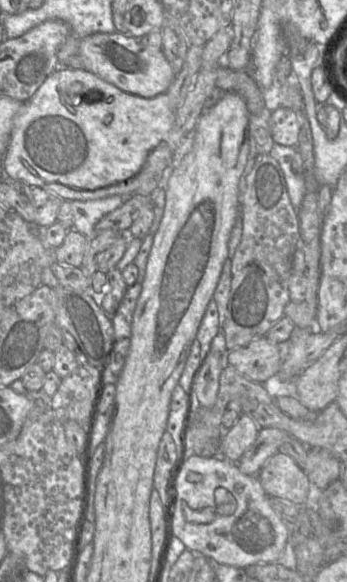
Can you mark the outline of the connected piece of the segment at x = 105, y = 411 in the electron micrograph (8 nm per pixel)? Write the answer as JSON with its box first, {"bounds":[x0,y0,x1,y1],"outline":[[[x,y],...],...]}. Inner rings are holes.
{"bounds":[90,384,116,482],"outline":[[[114,384],[101,385],[102,393],[92,434],[90,452],[92,453],[90,482],[96,482],[105,456],[105,439],[109,431],[114,412],[116,386]]]}

